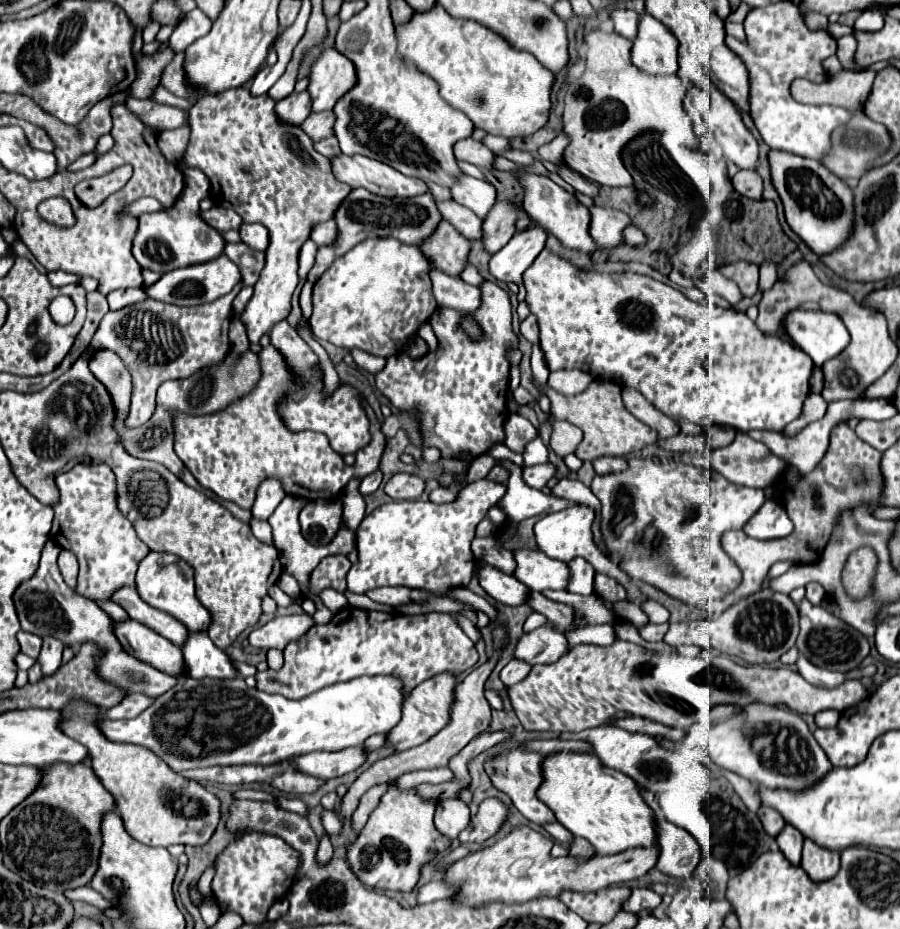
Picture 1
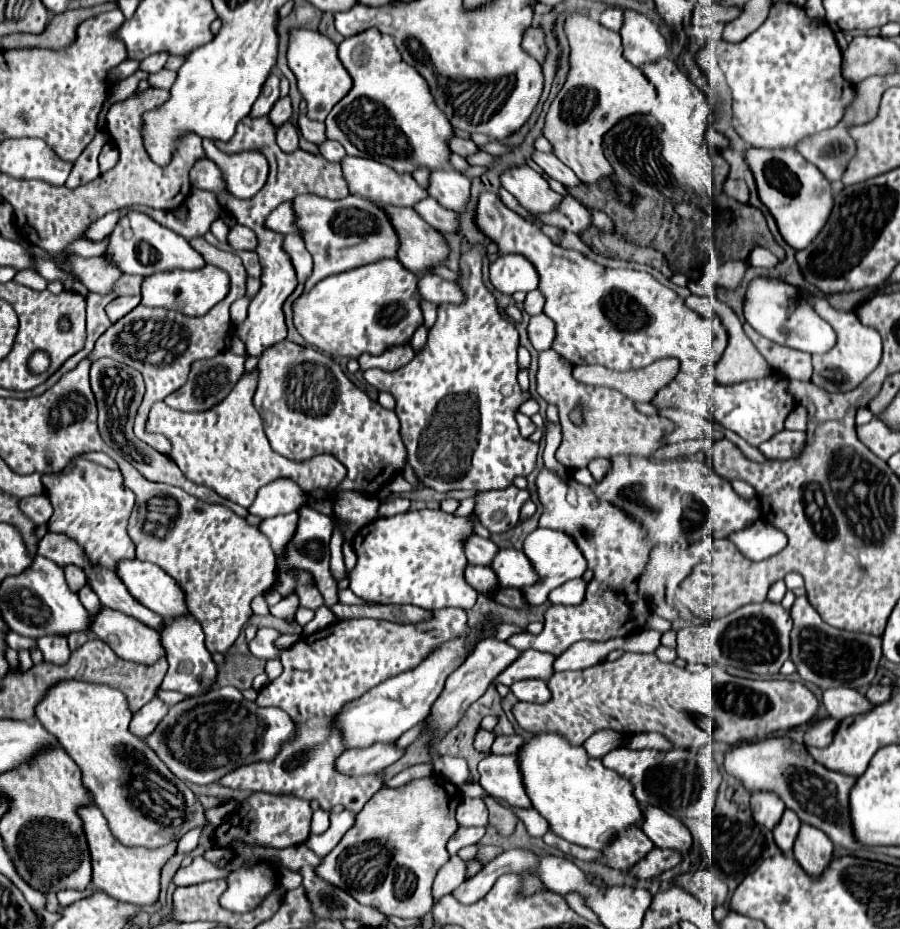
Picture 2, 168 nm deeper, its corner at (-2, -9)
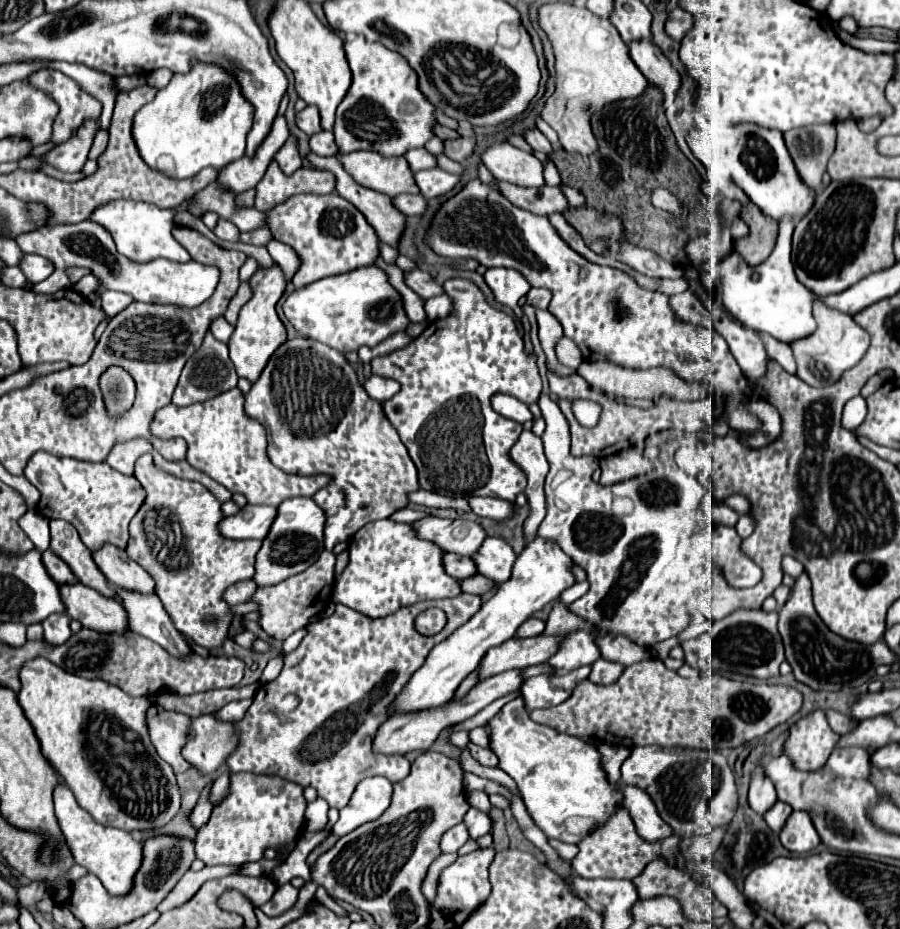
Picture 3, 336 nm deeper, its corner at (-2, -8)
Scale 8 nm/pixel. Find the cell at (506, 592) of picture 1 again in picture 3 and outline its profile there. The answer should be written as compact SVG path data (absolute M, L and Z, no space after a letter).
M446 554L446 572L458 580L462 578L472 578L478 574L478 568L470 558L462 558L458 554Z

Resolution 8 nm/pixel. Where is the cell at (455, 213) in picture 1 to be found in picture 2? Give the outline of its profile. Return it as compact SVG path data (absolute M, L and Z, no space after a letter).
M426 197L426 199L418 201L418 203L414 205L414 209L416 209L416 213L418 213L426 223L430 223L434 229L446 231L446 233L456 233L456 229L458 229L456 213L454 213L454 211L446 211L442 205L438 205L436 199Z

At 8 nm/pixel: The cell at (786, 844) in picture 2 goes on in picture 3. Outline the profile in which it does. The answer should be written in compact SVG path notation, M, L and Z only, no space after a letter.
M776 802L776 804L770 808L770 812L766 812L764 820L766 820L766 824L768 824L774 832L780 832L780 830L784 828L784 824L786 824L786 820L788 820L790 814L792 814L792 808L790 808L788 804Z

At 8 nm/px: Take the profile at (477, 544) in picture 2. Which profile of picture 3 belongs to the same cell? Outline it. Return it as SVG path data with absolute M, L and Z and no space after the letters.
M428 516L424 520L414 522L414 526L418 528L420 538L426 538L442 546L446 552L454 552L468 558L472 558L480 550L482 542L486 540L484 528L464 518L448 520L448 518Z

